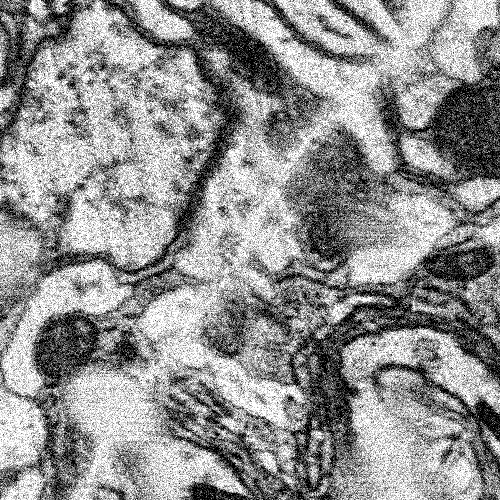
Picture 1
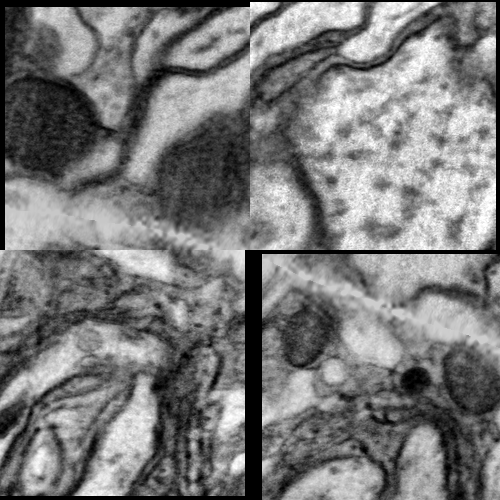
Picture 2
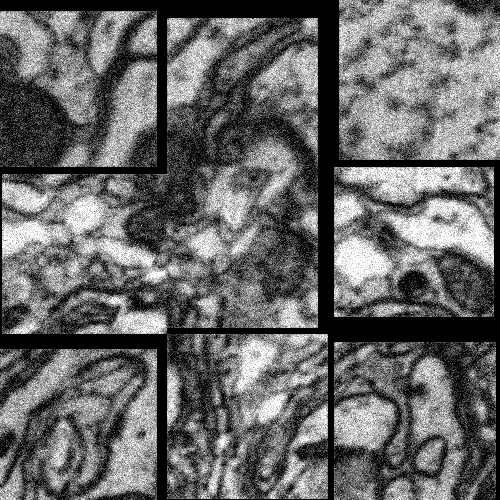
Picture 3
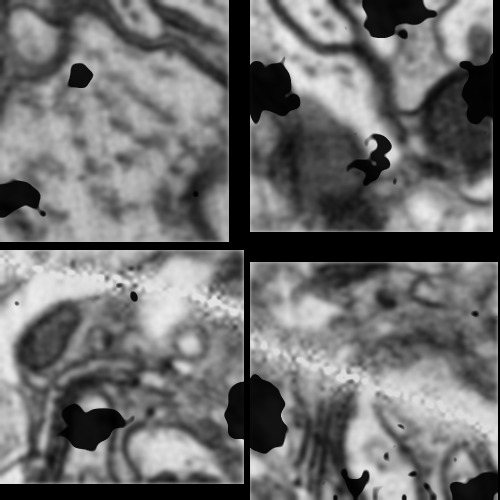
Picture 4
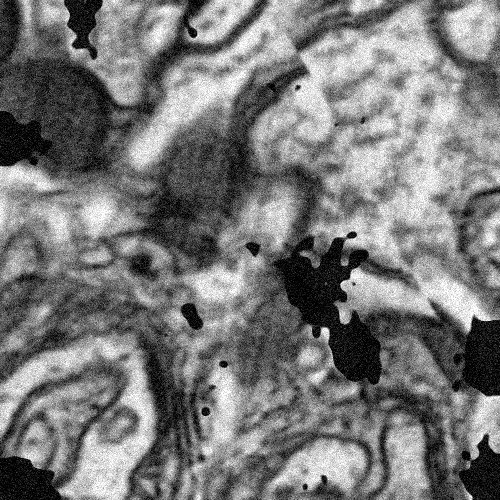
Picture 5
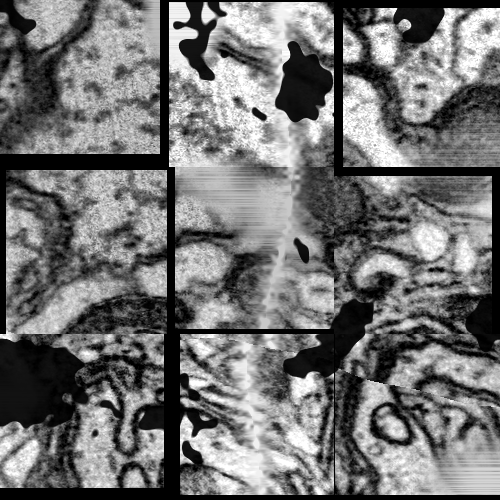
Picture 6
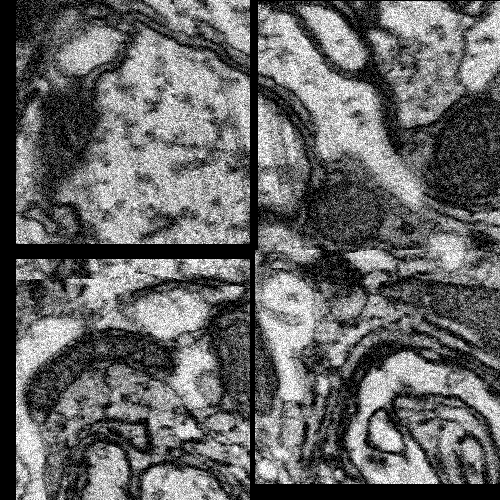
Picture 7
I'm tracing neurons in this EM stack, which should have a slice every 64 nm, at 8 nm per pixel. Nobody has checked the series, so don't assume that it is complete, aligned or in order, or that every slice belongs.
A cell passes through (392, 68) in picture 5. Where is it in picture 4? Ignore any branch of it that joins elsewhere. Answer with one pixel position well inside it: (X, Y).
(101, 158)

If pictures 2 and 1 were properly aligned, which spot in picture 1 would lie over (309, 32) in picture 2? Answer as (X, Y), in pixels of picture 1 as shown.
(220, 13)

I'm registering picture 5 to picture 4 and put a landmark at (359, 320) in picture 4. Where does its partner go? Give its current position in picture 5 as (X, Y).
(166, 286)

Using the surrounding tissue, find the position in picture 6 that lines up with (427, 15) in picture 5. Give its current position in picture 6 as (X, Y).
(91, 1)

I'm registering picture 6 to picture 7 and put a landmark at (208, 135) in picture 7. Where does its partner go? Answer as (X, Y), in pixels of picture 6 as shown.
(189, 116)

